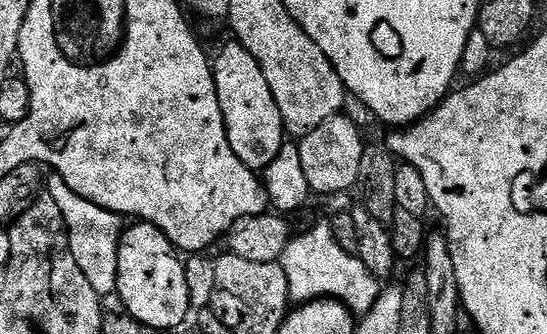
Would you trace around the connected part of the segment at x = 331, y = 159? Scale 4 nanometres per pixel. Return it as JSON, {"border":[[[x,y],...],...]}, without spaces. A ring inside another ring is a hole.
{"border":[[[347,113],[335,115],[329,121],[325,121],[325,125],[317,125],[317,129],[302,136],[298,144],[305,177],[316,196],[339,195],[350,187],[352,190],[358,184],[365,138],[363,139],[358,125],[347,116]]]}

